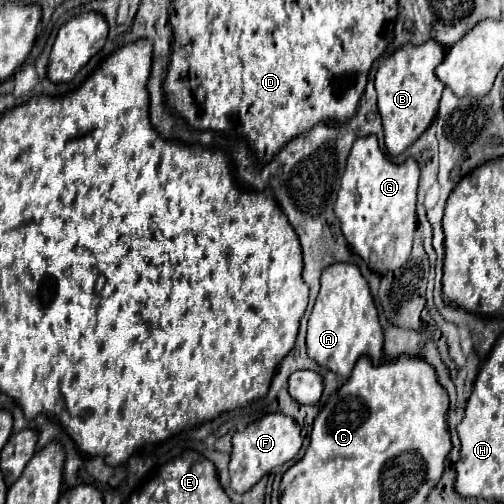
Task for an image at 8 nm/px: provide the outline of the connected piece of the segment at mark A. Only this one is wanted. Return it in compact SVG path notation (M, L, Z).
M332 264L320 278L320 292L308 320L306 336L308 356L334 374L348 378L360 356L370 356L374 364L382 362L382 326L372 300L370 286L356 264Z

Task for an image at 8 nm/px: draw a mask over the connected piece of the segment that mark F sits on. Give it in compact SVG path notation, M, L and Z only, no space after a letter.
M266 414L264 418L248 424L244 430L232 436L232 460L230 460L230 484L236 492L248 492L262 476L276 466L292 460L302 446L300 426L294 418L284 414Z

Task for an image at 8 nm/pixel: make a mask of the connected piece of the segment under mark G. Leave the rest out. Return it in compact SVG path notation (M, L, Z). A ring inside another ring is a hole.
M374 134L358 138L350 148L334 212L346 242L370 270L388 272L406 264L416 232L418 180L418 162L414 158L408 158L402 164L390 162L382 154Z

